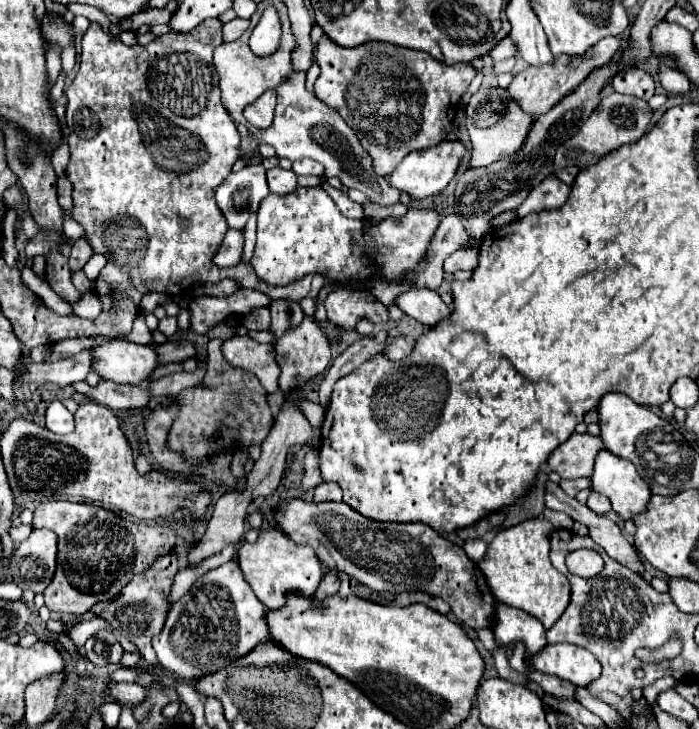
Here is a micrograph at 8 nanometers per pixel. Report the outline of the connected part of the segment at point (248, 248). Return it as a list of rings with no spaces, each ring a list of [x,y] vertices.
[[[251,213],[244,229],[244,249],[242,260],[249,262],[256,243],[257,214]]]

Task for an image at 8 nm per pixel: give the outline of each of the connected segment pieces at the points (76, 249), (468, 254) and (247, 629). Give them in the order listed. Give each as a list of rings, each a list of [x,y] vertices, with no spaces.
[[[64,235],[64,241],[62,243],[70,243],[70,257],[68,257],[68,263],[70,263],[70,269],[72,271],[78,271],[84,267],[84,263],[90,259],[90,255],[94,253],[88,239],[86,237],[80,237],[80,239],[70,239]]]
[[[462,249],[446,257],[443,268],[445,272],[455,273],[459,270],[474,271],[478,265],[478,253],[474,249]]]
[[[232,559],[204,573],[198,583],[168,609],[164,629],[152,637],[152,647],[166,671],[172,671],[178,679],[192,681],[192,677],[200,677],[200,673],[214,673],[264,641],[268,637],[264,613],[268,613],[268,609],[260,605],[250,585],[246,585],[236,559]]]

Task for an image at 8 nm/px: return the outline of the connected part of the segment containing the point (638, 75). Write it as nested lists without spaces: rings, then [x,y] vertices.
[[[628,67],[628,69],[620,71],[612,79],[612,87],[618,93],[634,95],[634,97],[640,97],[640,99],[646,99],[646,101],[654,95],[654,89],[656,89],[650,73],[646,73],[640,67]]]

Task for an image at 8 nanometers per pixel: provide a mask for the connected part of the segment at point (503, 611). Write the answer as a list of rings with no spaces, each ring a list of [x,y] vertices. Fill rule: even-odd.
[[[504,603],[496,605],[496,621],[492,631],[496,641],[502,645],[514,645],[516,641],[522,641],[526,647],[524,659],[532,659],[540,649],[548,645],[546,629],[536,617],[520,609],[512,609]]]

